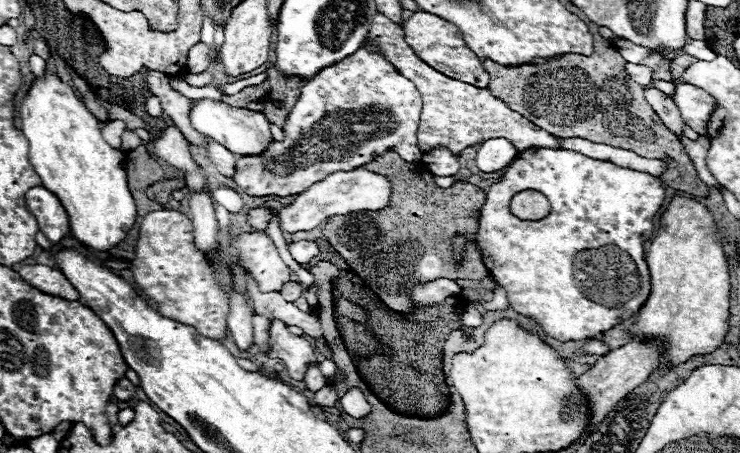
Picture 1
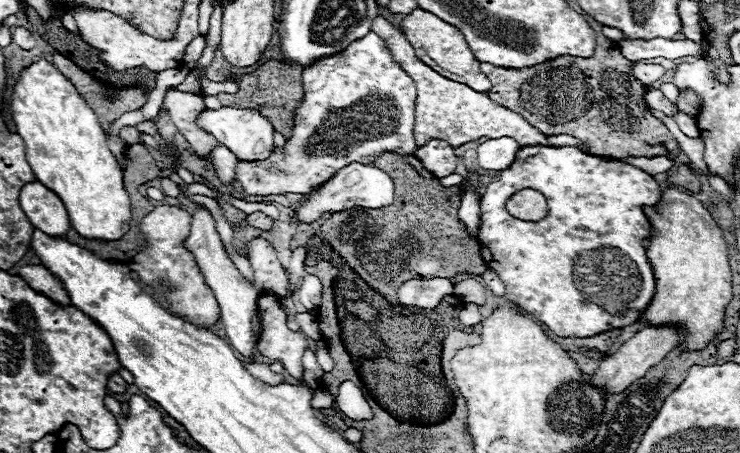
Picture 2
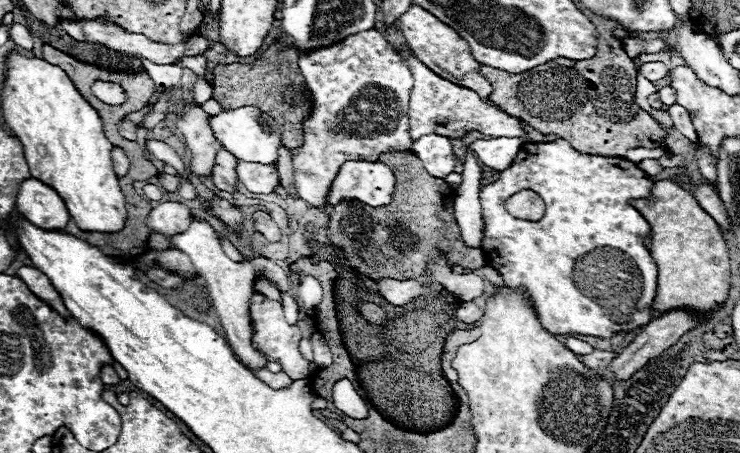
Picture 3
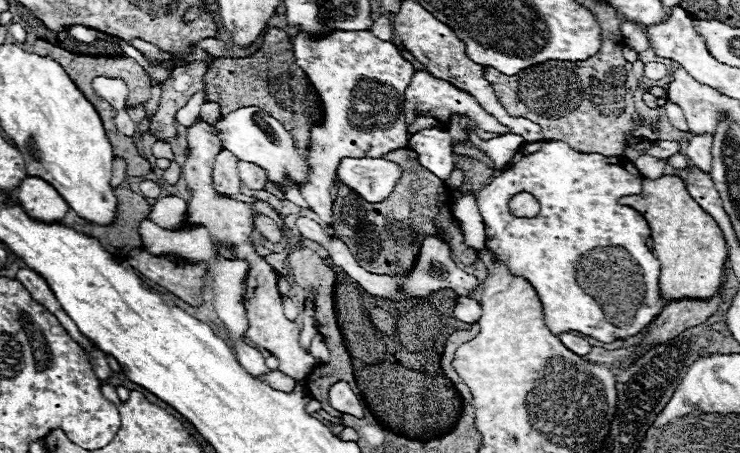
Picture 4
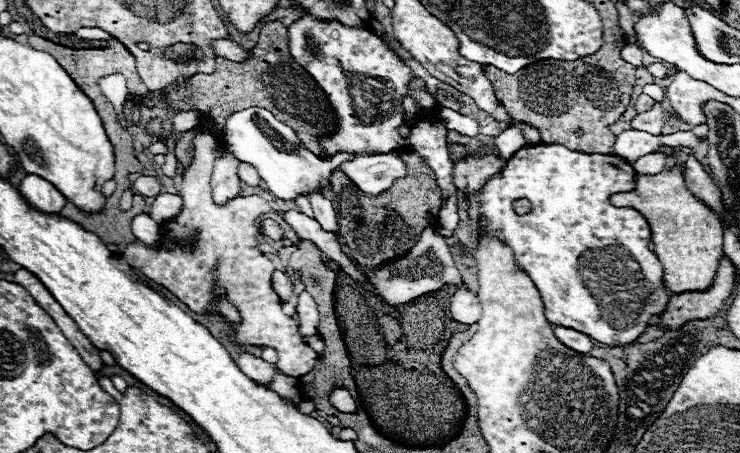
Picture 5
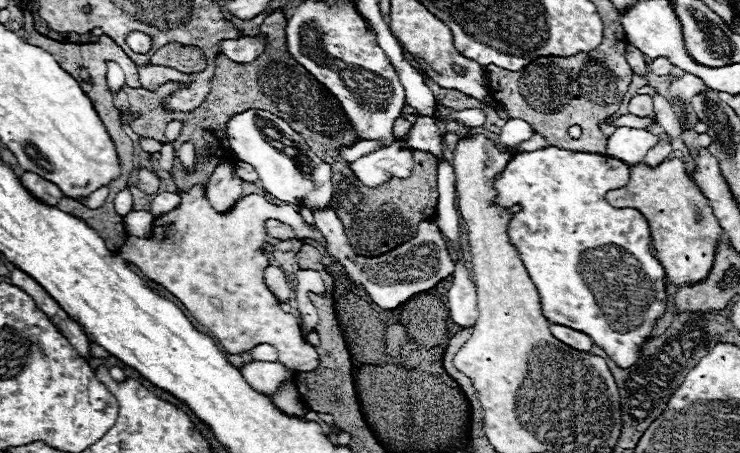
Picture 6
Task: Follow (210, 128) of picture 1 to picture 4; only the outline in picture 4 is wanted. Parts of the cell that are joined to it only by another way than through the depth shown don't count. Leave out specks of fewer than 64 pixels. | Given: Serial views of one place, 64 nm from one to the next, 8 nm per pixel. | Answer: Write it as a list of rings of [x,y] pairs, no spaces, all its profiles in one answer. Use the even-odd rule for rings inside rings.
[[[256,106],[238,108],[226,116],[220,116],[214,122],[214,130],[226,150],[230,150],[238,160],[260,164],[268,172],[270,182],[280,186],[284,172],[288,172],[296,184],[308,180],[308,166],[304,154],[292,146],[292,136],[284,130],[284,126],[276,118],[268,116],[264,110]]]

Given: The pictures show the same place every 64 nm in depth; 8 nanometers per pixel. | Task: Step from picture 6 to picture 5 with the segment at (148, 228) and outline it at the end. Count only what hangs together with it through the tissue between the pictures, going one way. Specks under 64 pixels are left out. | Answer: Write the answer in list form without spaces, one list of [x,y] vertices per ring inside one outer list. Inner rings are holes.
[[[138,214],[132,220],[132,232],[146,246],[150,246],[150,248],[160,246],[160,238],[162,238],[160,224],[156,224],[148,214]]]

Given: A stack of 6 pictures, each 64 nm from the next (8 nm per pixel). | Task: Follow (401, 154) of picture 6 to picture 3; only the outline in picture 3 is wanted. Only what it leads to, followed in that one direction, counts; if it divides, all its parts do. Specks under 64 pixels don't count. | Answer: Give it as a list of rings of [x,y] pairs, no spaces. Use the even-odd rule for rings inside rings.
[[[348,160],[340,166],[330,192],[328,206],[336,206],[342,200],[360,200],[372,208],[386,206],[394,194],[394,174],[382,162]]]

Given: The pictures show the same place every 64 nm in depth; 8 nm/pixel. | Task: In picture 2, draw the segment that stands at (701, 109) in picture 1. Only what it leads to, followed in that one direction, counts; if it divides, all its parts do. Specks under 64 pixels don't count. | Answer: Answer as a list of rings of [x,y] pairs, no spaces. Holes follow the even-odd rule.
[[[680,90],[680,96],[678,96],[676,106],[678,106],[684,114],[688,114],[694,122],[698,120],[698,112],[700,112],[700,96],[698,96],[698,94],[694,94],[694,92],[690,92],[690,90]]]

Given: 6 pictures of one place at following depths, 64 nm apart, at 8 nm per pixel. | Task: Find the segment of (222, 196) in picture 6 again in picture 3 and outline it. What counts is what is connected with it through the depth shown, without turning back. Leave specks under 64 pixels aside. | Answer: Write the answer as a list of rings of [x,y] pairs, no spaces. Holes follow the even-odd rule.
[[[222,148],[216,154],[214,168],[212,168],[212,180],[214,180],[218,190],[224,190],[224,192],[234,192],[236,190],[236,184],[238,184],[236,164],[238,164],[238,160],[228,150]]]

